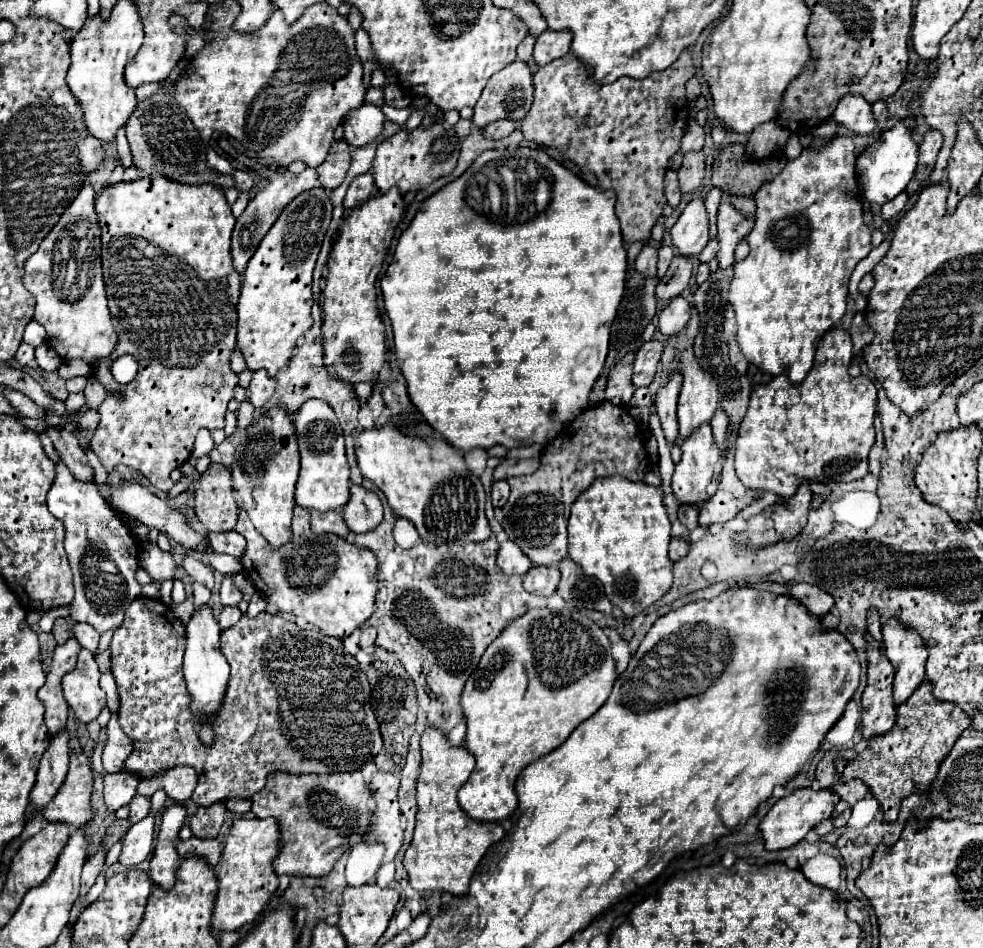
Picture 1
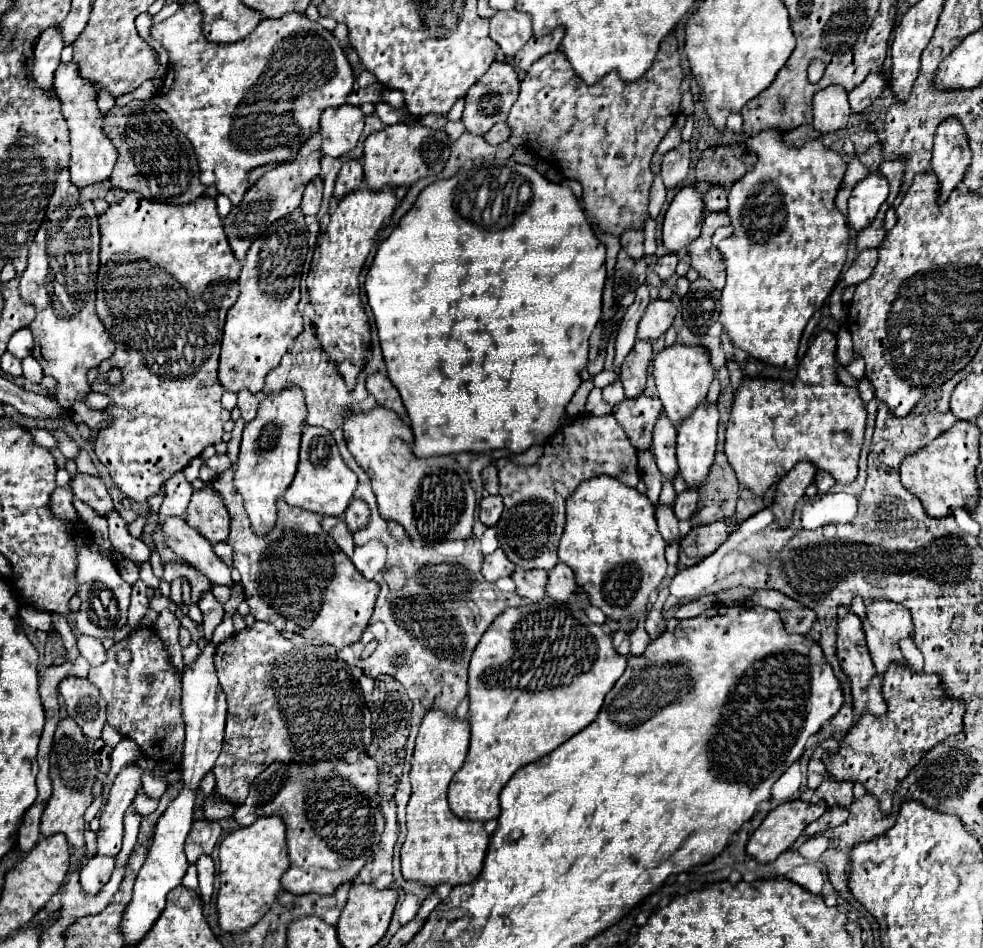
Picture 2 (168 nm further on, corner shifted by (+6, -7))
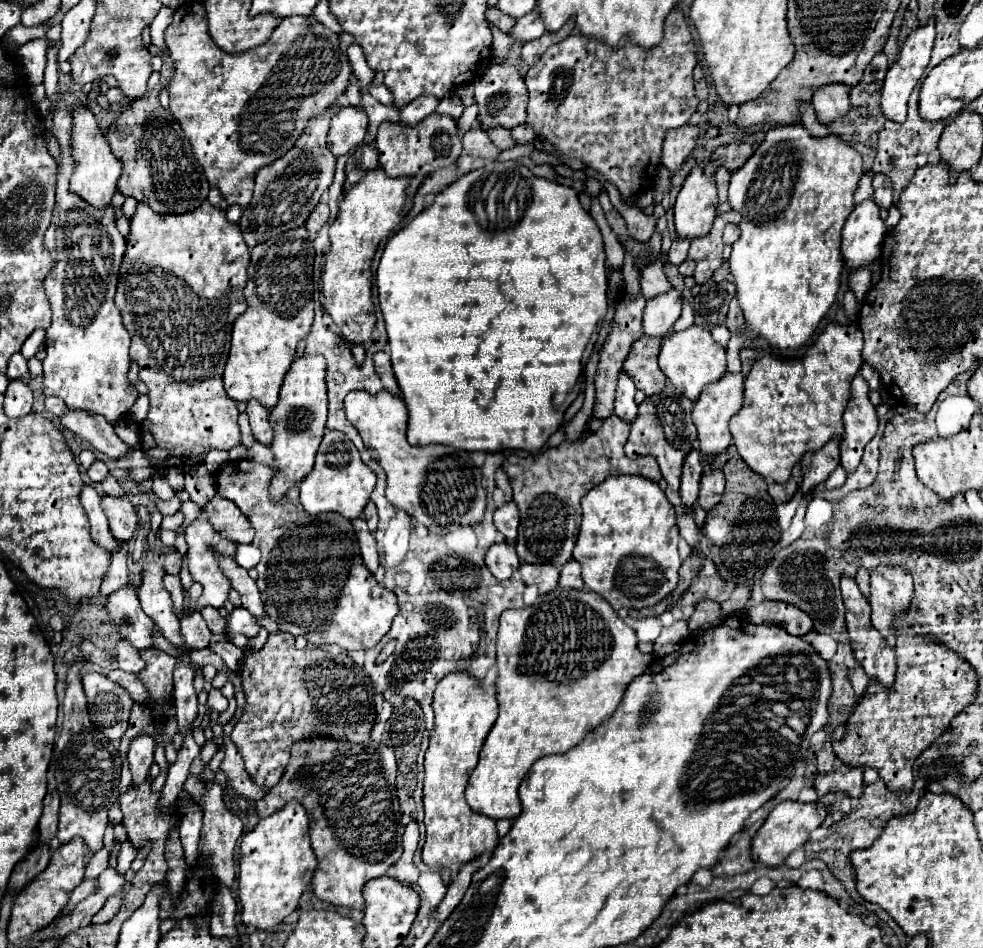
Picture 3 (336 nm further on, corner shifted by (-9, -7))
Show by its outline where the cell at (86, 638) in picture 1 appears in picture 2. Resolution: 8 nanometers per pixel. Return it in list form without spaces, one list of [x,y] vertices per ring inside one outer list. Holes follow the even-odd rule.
[[[79,636],[77,638],[77,648],[85,660],[89,660],[91,666],[99,666],[105,660],[105,648],[101,640],[91,638],[91,636]]]

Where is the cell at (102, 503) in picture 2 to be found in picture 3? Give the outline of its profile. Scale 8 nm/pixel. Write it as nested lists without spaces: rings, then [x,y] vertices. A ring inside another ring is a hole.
[[[102,496],[102,508],[108,516],[110,534],[120,542],[132,540],[134,530],[138,528],[138,514],[136,514],[136,508],[130,504],[128,496],[122,496],[122,498]]]

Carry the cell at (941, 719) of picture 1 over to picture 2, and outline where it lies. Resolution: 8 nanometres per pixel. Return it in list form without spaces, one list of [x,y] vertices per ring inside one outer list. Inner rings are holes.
[[[893,664],[883,678],[883,698],[887,702],[887,716],[863,716],[849,734],[841,740],[837,754],[825,754],[823,764],[833,780],[851,780],[865,786],[877,800],[891,800],[897,784],[915,768],[917,760],[949,738],[963,730],[965,706],[949,700],[941,690],[939,676],[915,674],[911,668]]]

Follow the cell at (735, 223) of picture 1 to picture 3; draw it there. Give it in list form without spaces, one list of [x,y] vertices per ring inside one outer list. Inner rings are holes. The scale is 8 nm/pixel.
[[[728,212],[728,214],[716,216],[714,226],[706,236],[690,240],[688,258],[696,262],[696,270],[694,270],[696,284],[704,284],[706,280],[710,280],[712,274],[722,266],[722,262],[724,262],[724,256],[722,256],[722,250],[724,250],[722,230],[730,222],[738,224],[740,214],[738,212]]]

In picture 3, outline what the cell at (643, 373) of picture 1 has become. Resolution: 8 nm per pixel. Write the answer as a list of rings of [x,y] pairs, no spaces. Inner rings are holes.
[[[644,334],[632,344],[628,358],[624,360],[622,366],[622,370],[632,378],[636,388],[642,390],[646,396],[662,392],[666,386],[666,376],[658,368],[658,360],[656,360],[660,346],[662,346],[662,338],[652,338]]]

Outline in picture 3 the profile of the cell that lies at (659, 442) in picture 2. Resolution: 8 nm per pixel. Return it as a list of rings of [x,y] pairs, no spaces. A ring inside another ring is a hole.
[[[694,450],[688,454],[686,462],[684,462],[684,470],[682,470],[682,486],[680,486],[680,496],[682,496],[682,504],[684,510],[690,512],[698,500],[700,494],[700,478],[702,478],[702,458],[700,454]]]

